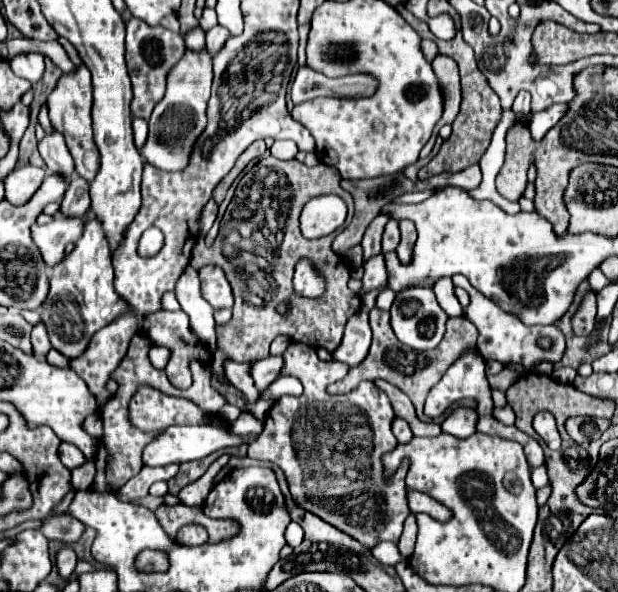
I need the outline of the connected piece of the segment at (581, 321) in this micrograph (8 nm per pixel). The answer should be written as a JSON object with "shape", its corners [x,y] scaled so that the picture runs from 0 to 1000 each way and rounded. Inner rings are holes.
{"shape":[[[950,493],[940,515],[926,539],[926,552],[932,566],[955,566],[961,559],[961,535],[966,532],[964,497]]]}

